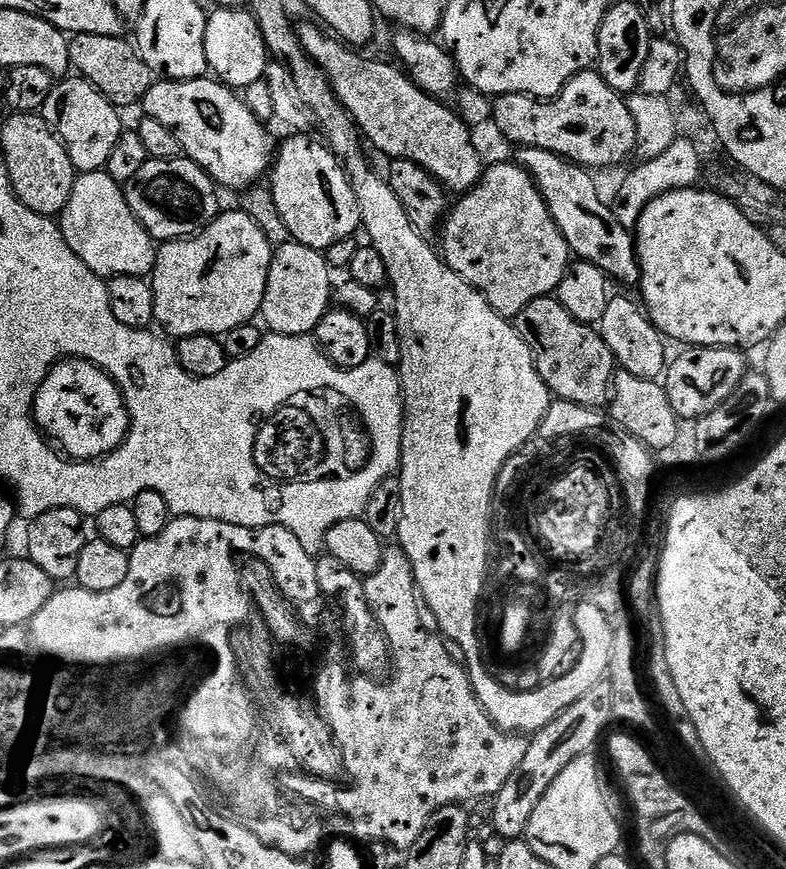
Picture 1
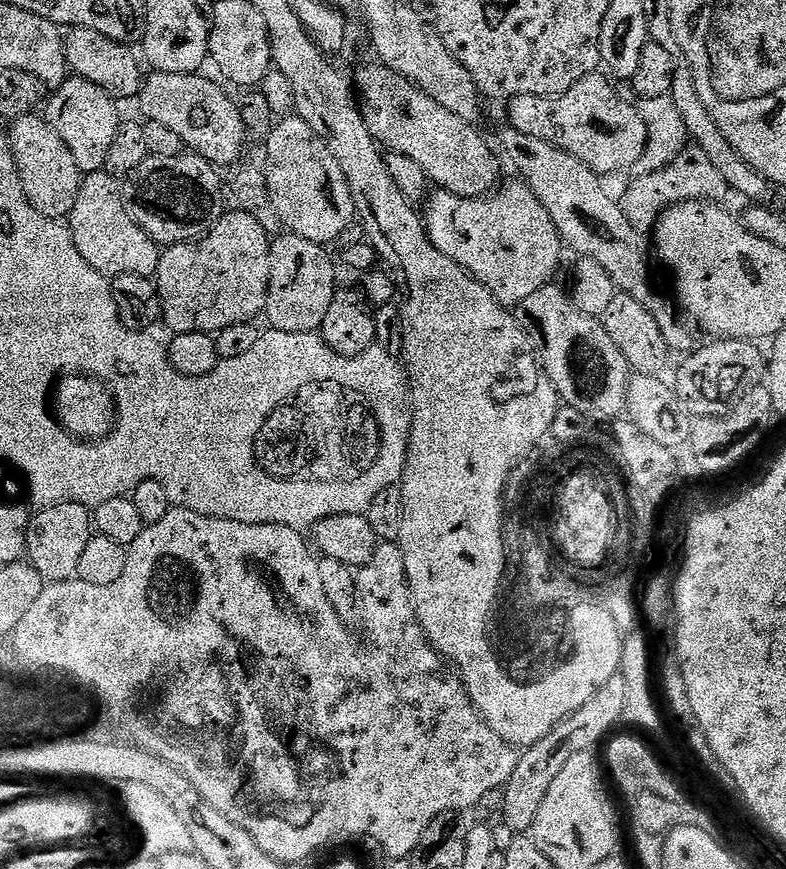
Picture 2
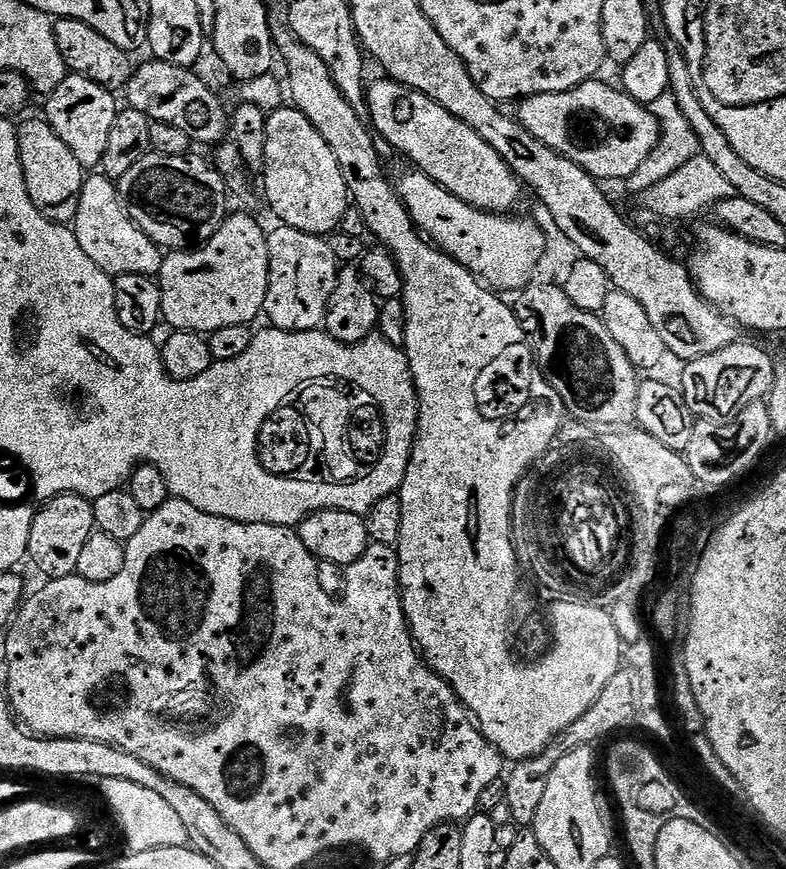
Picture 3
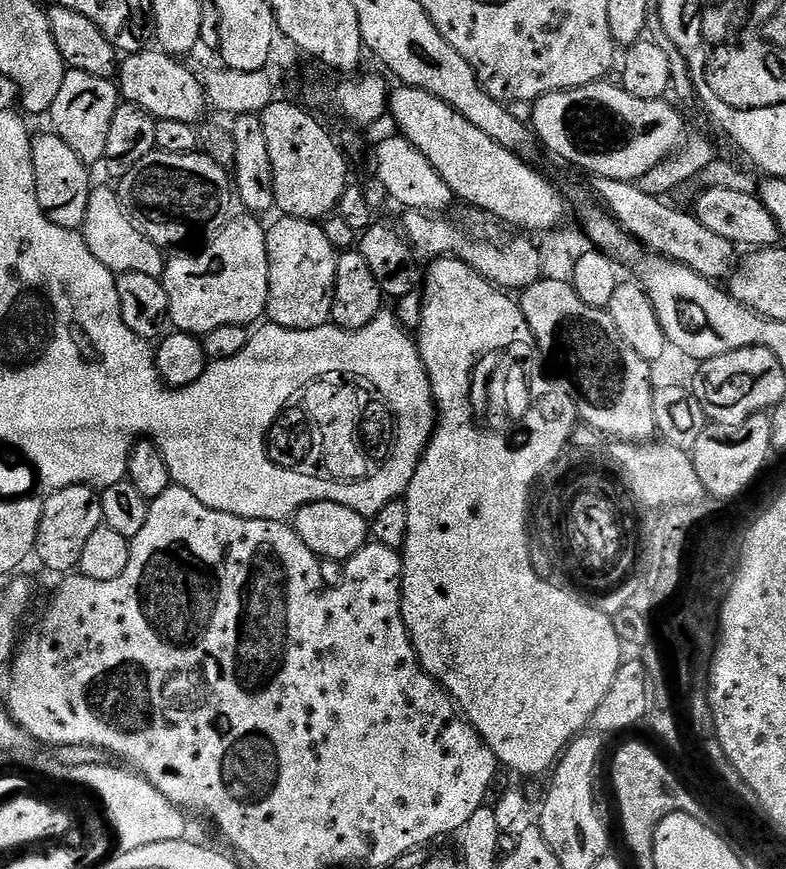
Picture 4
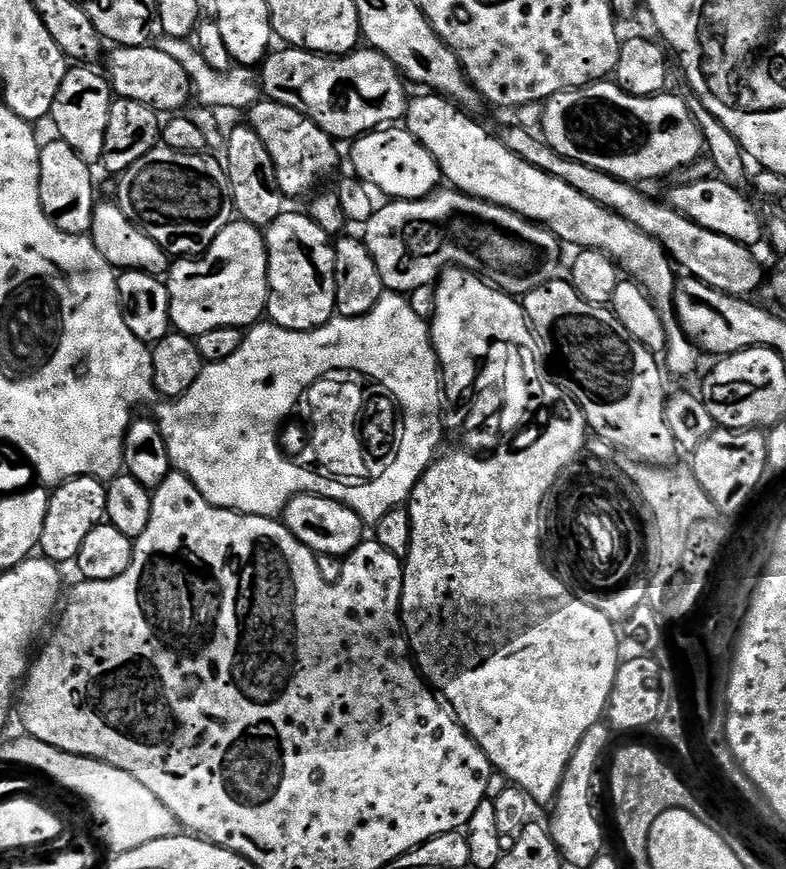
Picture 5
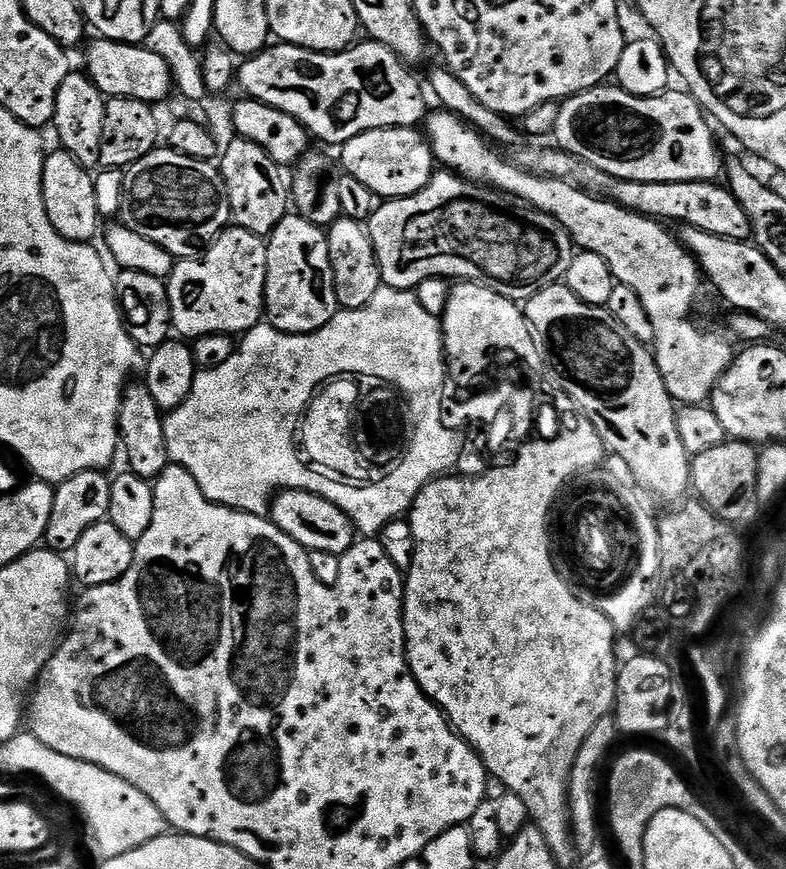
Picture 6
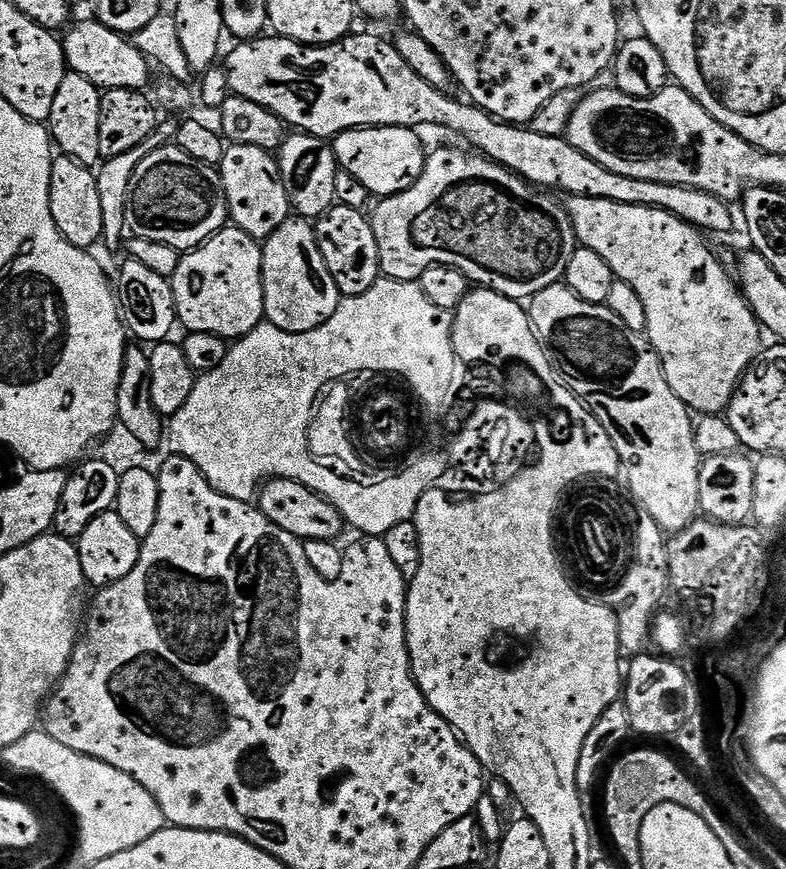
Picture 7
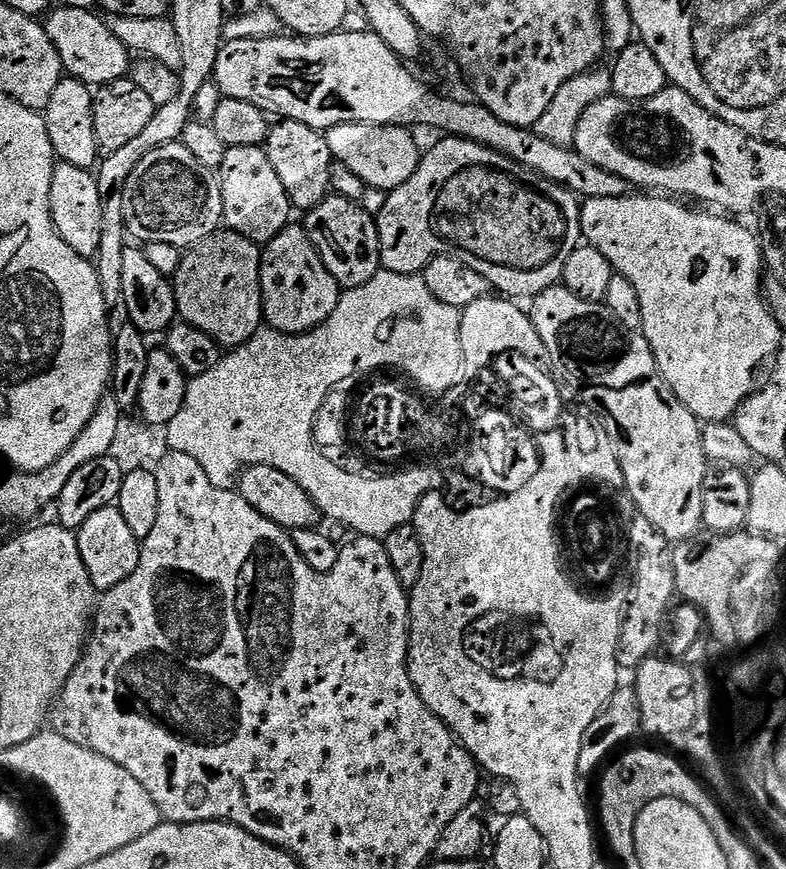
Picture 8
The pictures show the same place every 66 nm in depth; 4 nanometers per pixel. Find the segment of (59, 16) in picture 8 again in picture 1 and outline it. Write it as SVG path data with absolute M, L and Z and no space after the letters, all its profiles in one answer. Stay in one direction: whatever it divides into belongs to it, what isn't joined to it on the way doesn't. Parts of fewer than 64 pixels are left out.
M201 78L199 80L165 80L157 79L145 94L142 101L143 115L150 120L162 122L174 138L178 138L183 155L202 170L208 172L211 180L216 181L221 189L240 188L247 190L259 185L260 180L269 175L278 151L278 140L268 133L269 125L259 120L246 106L243 95L237 94L227 84L220 83L215 78Z

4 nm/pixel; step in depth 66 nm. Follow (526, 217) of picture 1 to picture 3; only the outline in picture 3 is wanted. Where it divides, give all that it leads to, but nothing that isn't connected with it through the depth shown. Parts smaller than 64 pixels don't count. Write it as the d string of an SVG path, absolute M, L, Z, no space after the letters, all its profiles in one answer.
M408 170L395 181L396 190L404 199L404 205L412 215L412 221L421 233L441 252L445 252L450 258L454 258L466 270L476 275L477 280L483 282L487 287L500 294L512 292L519 294L537 279L536 271L544 260L544 251L548 248L548 240L544 232L532 220L517 214L501 214L499 212L483 212L480 208L470 206L462 202L454 194L450 194L438 182L434 182L425 172L419 170Z

